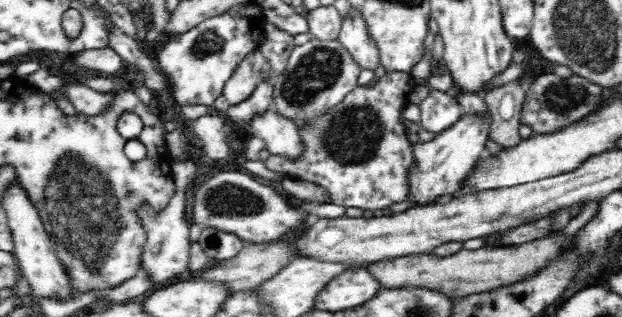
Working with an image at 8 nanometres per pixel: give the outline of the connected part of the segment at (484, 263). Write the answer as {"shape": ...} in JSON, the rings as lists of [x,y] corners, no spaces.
{"shape":[[[546,235],[544,239],[538,238],[510,248],[499,246],[483,246],[478,250],[462,248],[456,254],[444,257],[436,256],[434,253],[415,254],[371,263],[365,269],[378,283],[379,290],[414,285],[414,287],[436,289],[446,293],[448,297],[458,299],[532,278],[536,272],[550,266],[554,262],[552,258],[560,256],[556,252],[562,246],[570,246],[570,242],[566,242],[564,238],[548,238]]]}

